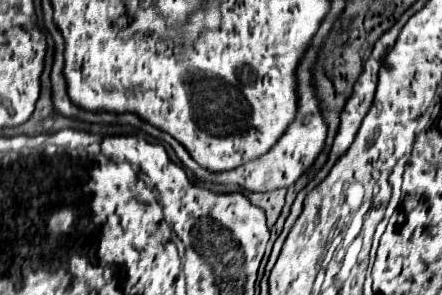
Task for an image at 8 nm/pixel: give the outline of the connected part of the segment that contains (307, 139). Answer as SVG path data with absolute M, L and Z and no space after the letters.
M307 66L307 72L299 74L297 84L303 86L303 96L299 96L299 114L295 116L295 122L291 122L291 126L287 128L287 134L283 134L283 138L279 138L279 142L273 146L273 150L263 154L263 158L255 158L255 162L245 162L243 166L237 166L235 170L227 170L227 172L219 172L219 174L203 170L199 164L195 164L195 160L187 154L187 150L179 142L175 142L169 134L159 132L155 126L151 126L147 122L145 122L145 132L155 136L155 138L159 138L159 140L169 142L173 146L175 154L179 156L179 160L189 170L193 170L199 180L215 182L215 184L237 184L237 186L247 188L249 192L269 192L269 190L277 190L277 188L289 188L315 162L317 154L321 152L321 148L325 144L325 136L327 136L327 124L323 122L319 104L315 100L315 90L313 90L309 66Z

